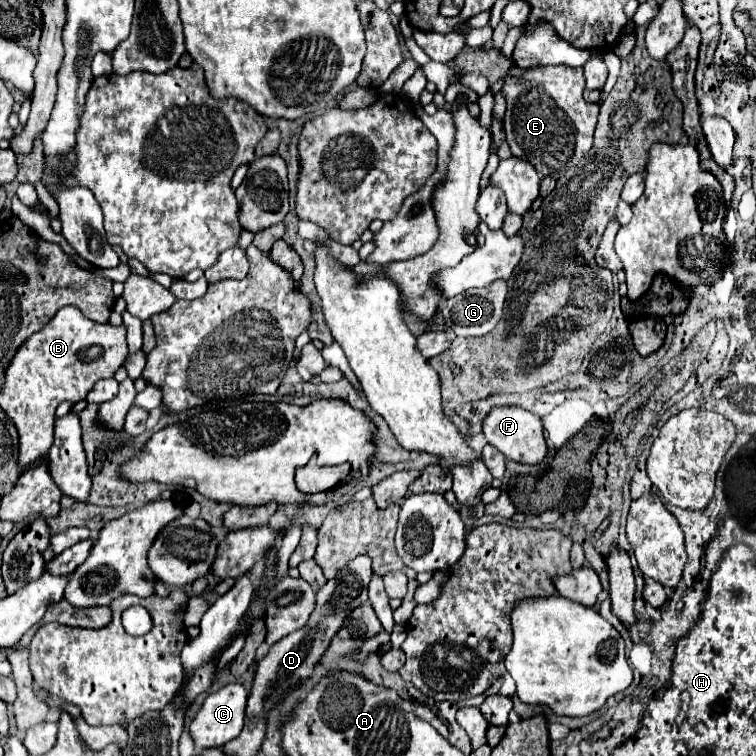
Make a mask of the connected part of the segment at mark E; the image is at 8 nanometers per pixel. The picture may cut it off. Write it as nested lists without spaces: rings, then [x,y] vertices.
[[[566,64],[534,66],[534,68],[528,68],[522,76],[504,78],[502,94],[506,98],[508,110],[506,110],[502,126],[504,126],[506,140],[512,148],[512,154],[516,158],[528,160],[540,176],[558,178],[564,170],[576,166],[586,156],[586,152],[594,146],[594,130],[596,130],[596,122],[598,122],[600,104],[586,102],[582,92],[584,92],[584,74],[582,74],[580,66],[578,68],[572,68]]]

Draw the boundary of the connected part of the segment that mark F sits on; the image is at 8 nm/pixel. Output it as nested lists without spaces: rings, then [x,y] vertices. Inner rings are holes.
[[[494,406],[490,414],[484,418],[484,436],[486,440],[498,448],[506,458],[520,462],[542,462],[548,450],[546,440],[542,436],[542,420],[522,406]]]

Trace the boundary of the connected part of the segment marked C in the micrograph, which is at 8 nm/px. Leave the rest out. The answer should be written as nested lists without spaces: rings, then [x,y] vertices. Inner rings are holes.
[[[228,684],[220,688],[218,692],[212,692],[206,696],[202,708],[190,722],[190,736],[194,744],[204,750],[204,748],[220,748],[232,738],[236,738],[244,726],[244,710],[246,710],[246,700],[248,692],[244,690],[242,684]]]

